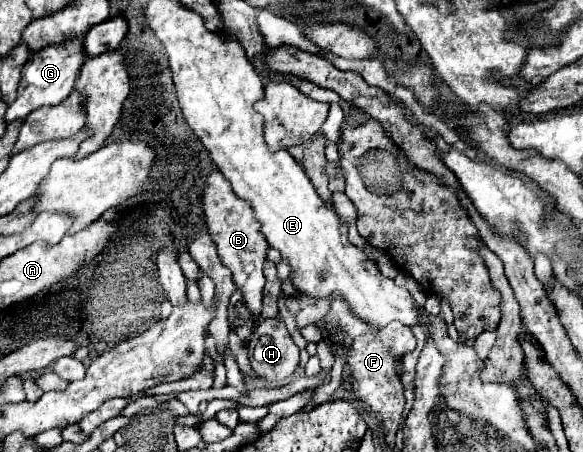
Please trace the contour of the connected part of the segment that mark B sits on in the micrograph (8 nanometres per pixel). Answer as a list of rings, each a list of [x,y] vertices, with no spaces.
[[[213,171],[207,177],[207,183],[203,187],[203,197],[201,197],[201,209],[211,233],[211,239],[217,245],[217,253],[221,263],[231,271],[233,283],[235,287],[241,291],[243,295],[243,303],[247,305],[247,309],[251,311],[255,323],[261,315],[261,299],[263,299],[263,285],[265,285],[265,277],[263,277],[263,261],[265,261],[265,253],[267,253],[267,241],[265,237],[259,235],[259,221],[253,215],[253,209],[249,207],[247,201],[239,199],[229,181],[225,181],[225,177],[219,171]]]

